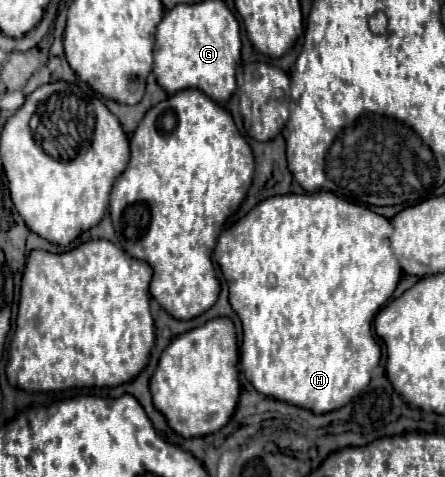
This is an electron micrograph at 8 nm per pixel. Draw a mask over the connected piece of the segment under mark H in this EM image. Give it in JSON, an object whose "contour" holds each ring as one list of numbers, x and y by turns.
{"contour":[[317,192,317,194,289,194,289,196,273,196,263,202,259,202,247,216,243,216,235,226,227,228,217,242,215,248,215,260,227,280,229,286,229,302,233,310,237,312,241,324,243,324,243,344,241,344,241,366,247,380,255,386,257,392,271,396,275,400,311,410,315,414,325,414,343,408,351,398,355,398,371,380,371,368,377,366,381,358,381,350,373,338,371,324,377,312,385,306,385,302,391,298,391,294,397,288,397,282,401,278,399,262,391,256,389,248,389,234,393,232,393,226,387,218,371,212,365,206,349,204,347,200,341,200,333,196,333,192]]}

